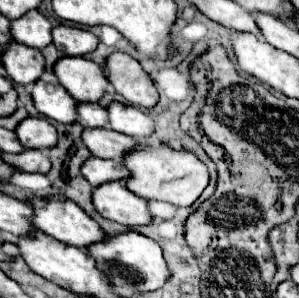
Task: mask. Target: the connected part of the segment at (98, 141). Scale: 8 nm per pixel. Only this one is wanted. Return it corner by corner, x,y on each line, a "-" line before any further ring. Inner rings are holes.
84,128
82,140
94,156
114,160
120,160
128,150
132,150
138,144
134,138
108,128

